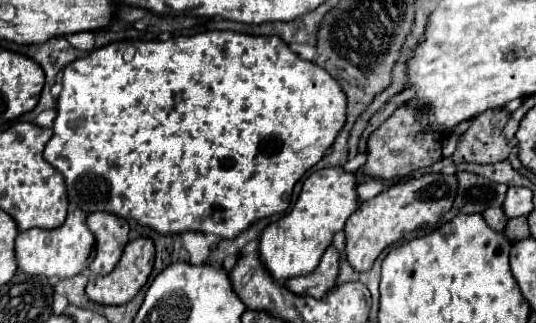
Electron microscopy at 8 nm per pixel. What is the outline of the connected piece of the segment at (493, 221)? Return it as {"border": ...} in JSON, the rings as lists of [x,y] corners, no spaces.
{"border":[[[500,208],[484,210],[484,212],[482,212],[482,218],[486,220],[486,224],[488,224],[494,232],[502,232],[502,230],[504,230],[504,226],[506,226],[506,222],[508,222],[508,218],[502,214],[502,210],[500,210]]]}

